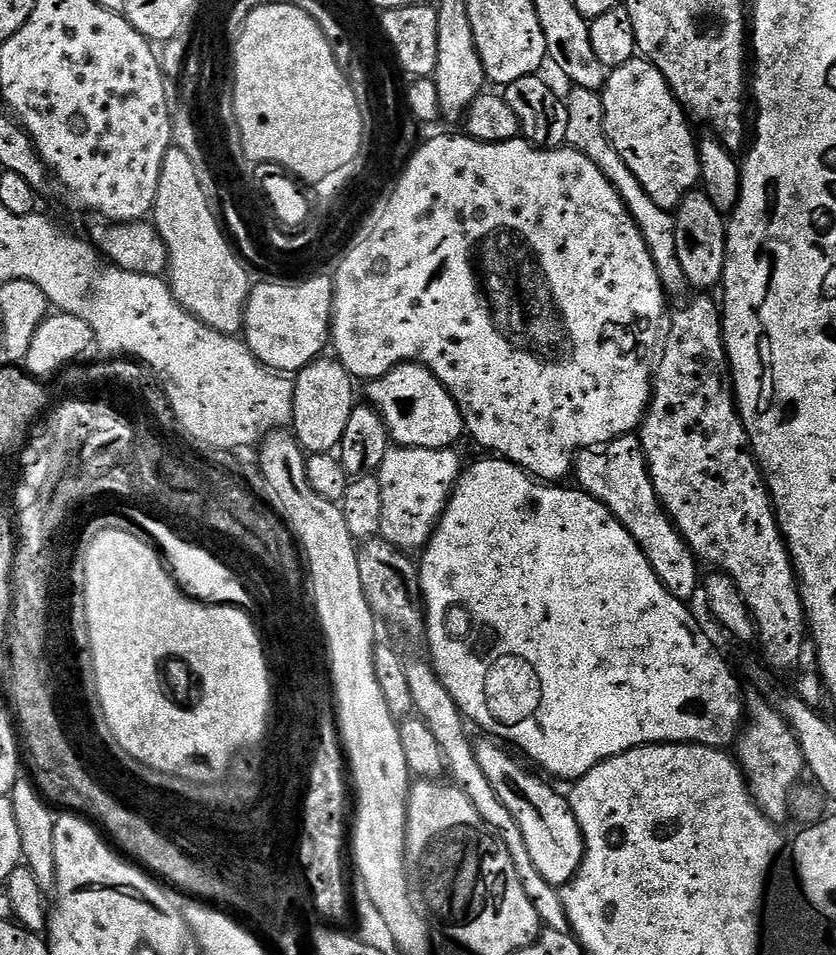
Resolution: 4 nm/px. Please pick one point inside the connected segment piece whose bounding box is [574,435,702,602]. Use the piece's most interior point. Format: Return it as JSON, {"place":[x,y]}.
{"place":[616,474]}

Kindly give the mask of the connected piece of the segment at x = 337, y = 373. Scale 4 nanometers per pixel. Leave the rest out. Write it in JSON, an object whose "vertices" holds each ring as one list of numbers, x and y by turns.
{"vertices":[[317,358,294,376,294,410,291,427,305,453,331,453,339,449,342,434,346,434,346,422,354,407,352,384,354,377,335,358]]}

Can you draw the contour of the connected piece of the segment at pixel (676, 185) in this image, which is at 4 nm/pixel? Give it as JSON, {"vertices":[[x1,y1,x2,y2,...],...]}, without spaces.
{"vertices":[[633,58,630,62,609,71,608,80,602,89,602,97,604,130,614,150,633,171,634,177,642,184,642,189,657,206,674,210,680,204,680,199,701,183,700,149,697,137,692,137,693,125,684,108,677,102,666,78,662,78,660,71,649,60]]}

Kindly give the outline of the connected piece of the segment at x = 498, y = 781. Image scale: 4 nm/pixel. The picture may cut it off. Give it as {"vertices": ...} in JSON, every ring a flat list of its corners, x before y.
{"vertices":[[492,738,476,740,474,747,478,765,486,774,487,781,494,788,498,798,505,804,510,814,521,827,522,836,526,840,527,859,532,859,536,872,548,884,563,886,575,879,580,867,584,864,584,835,578,826,578,818,574,814,569,797,555,792,547,779,539,780,535,771,527,772,510,753,503,743]]}

